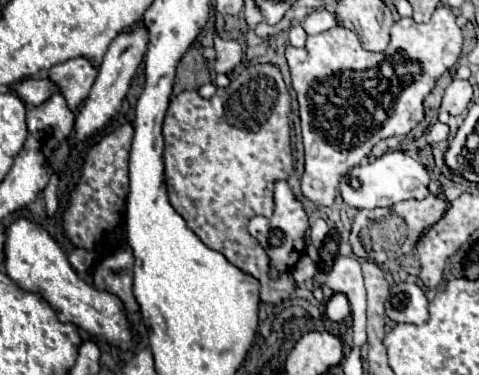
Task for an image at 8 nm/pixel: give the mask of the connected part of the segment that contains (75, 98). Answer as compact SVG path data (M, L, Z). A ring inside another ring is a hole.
M85 57L65 61L47 71L47 79L59 89L71 111L75 111L85 101L95 77L97 69Z

